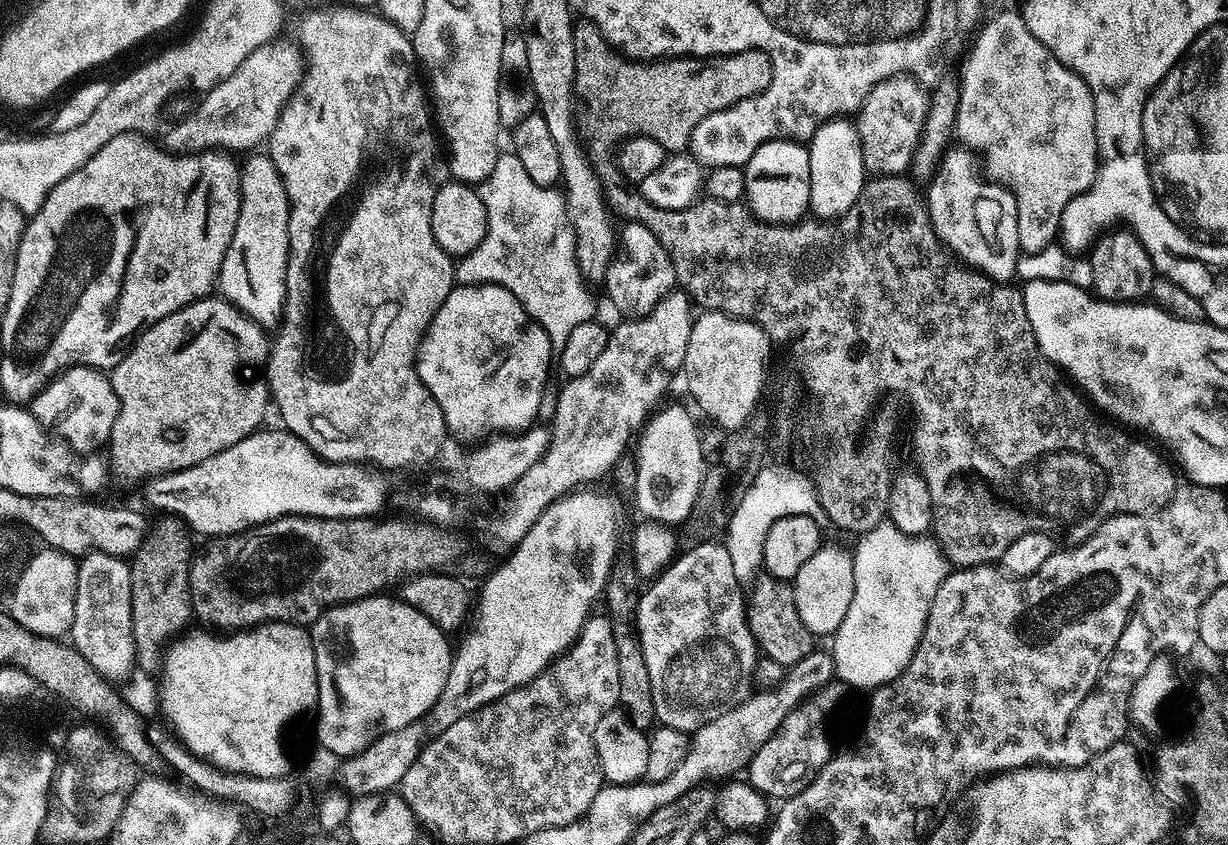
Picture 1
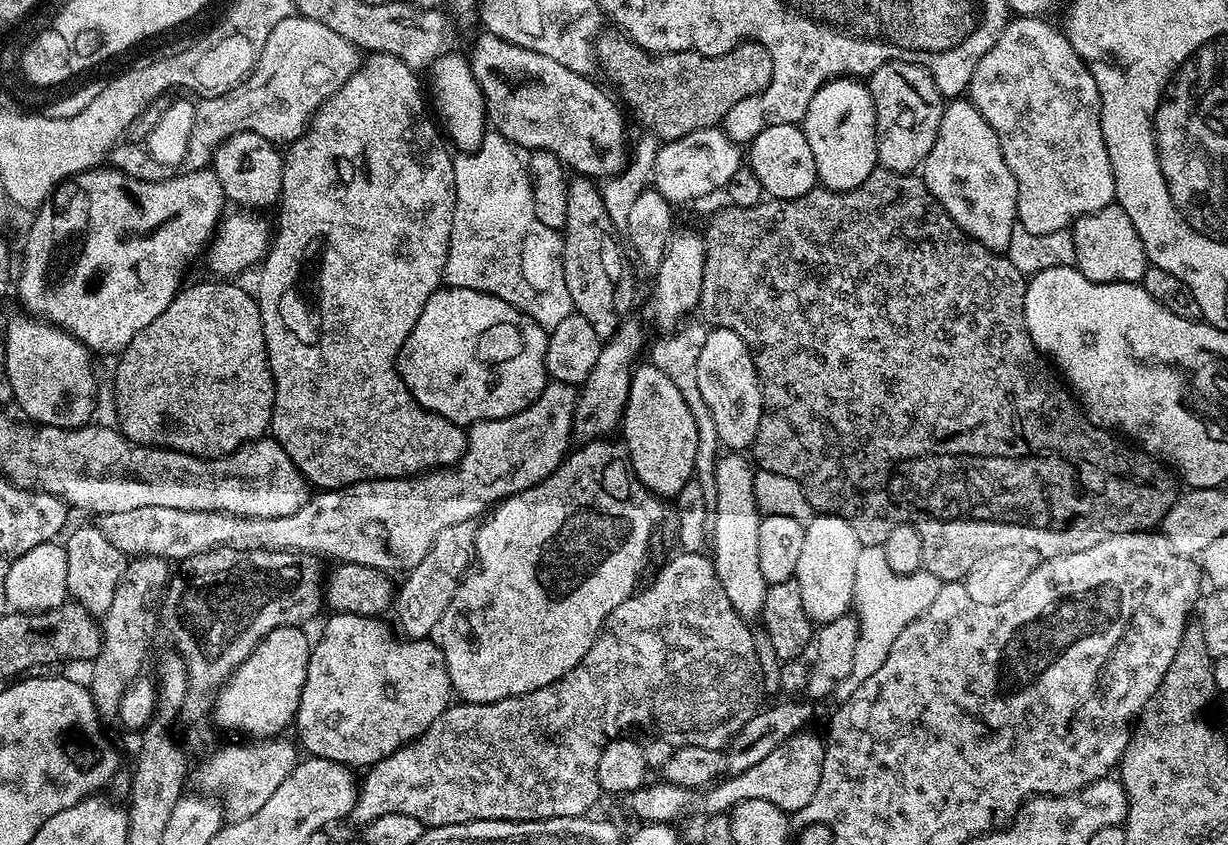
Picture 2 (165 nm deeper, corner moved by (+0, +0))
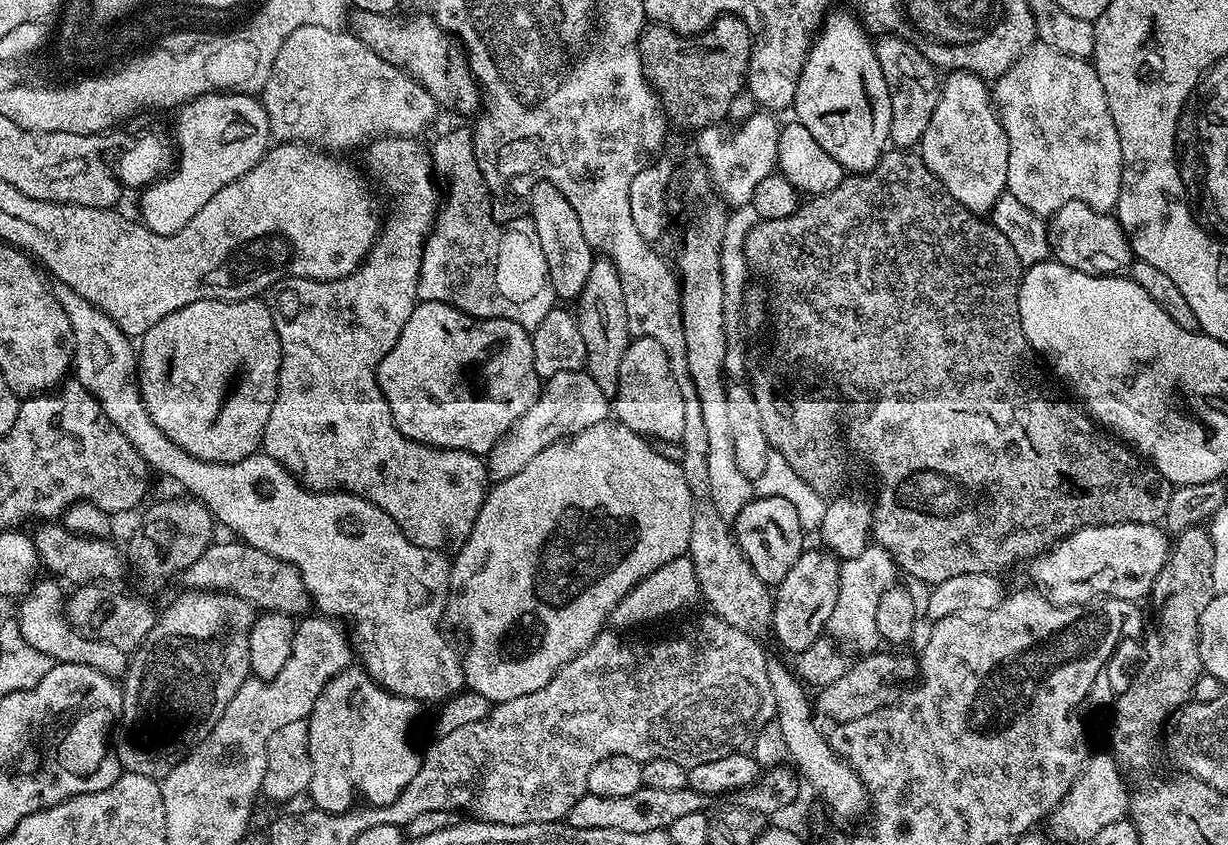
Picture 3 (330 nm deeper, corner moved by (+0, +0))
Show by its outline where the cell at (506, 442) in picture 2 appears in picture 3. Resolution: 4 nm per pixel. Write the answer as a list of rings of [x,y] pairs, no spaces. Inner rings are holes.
[[[587,371],[554,374],[554,378],[543,381],[534,406],[530,406],[530,410],[526,410],[526,414],[522,414],[522,418],[518,418],[512,429],[487,453],[489,477],[496,482],[514,478],[514,474],[518,474],[518,470],[526,467],[537,454],[542,454],[546,446],[577,436],[582,430],[609,419],[609,416],[610,397],[598,390],[594,378],[590,378]]]

